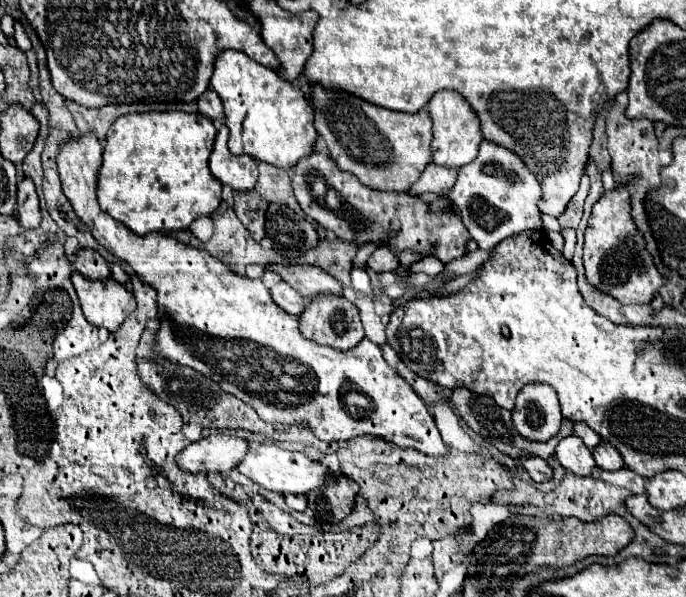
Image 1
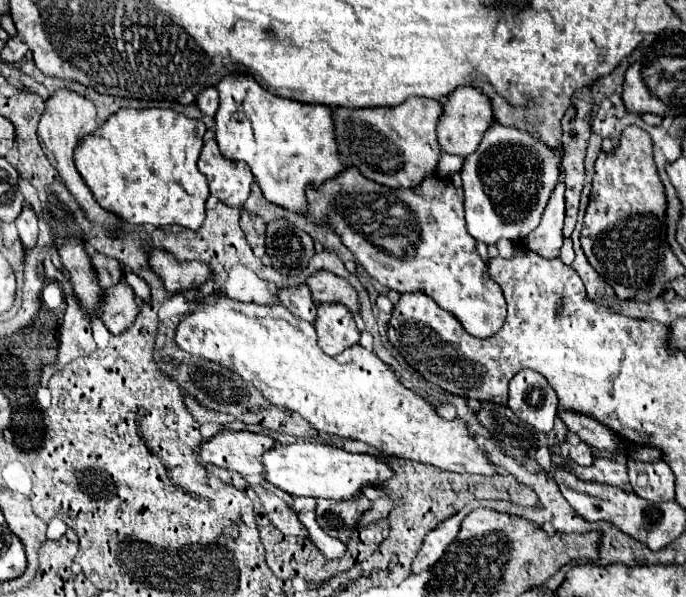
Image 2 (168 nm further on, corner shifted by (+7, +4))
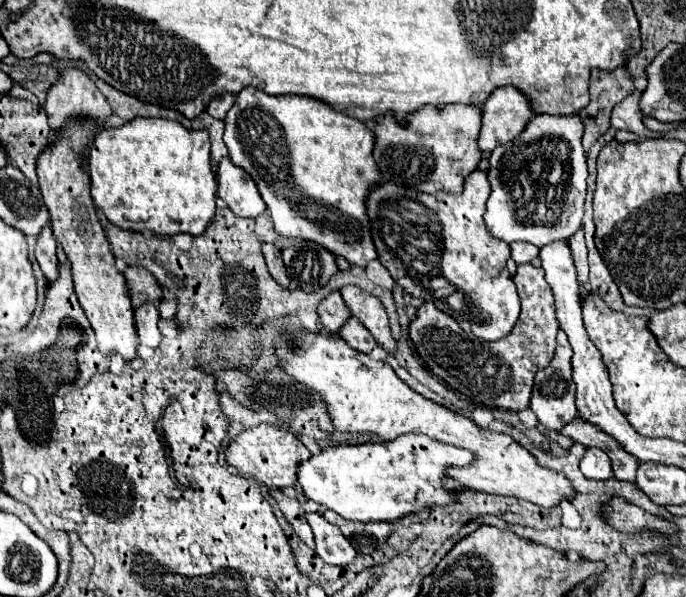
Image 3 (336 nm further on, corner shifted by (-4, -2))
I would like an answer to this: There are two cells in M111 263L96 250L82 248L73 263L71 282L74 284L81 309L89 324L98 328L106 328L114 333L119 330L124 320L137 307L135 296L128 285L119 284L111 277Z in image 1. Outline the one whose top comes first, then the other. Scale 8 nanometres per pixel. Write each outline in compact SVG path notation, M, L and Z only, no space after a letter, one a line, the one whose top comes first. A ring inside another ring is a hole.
M82 248L73 263L73 269L89 280L107 280L111 277L111 263L96 250Z
M73 270L71 279L84 316L93 326L114 333L137 307L135 296L128 285L119 284L112 277L107 280L89 280Z

